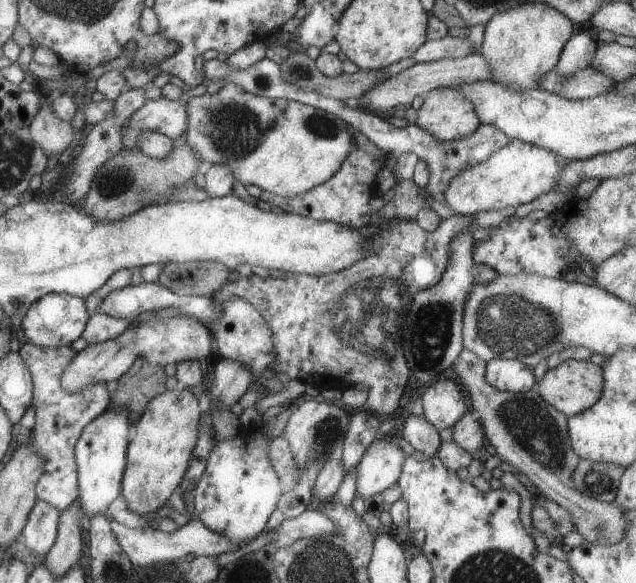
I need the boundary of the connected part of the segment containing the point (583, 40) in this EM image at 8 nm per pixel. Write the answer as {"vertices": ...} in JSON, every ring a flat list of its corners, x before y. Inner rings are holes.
{"vertices":[[582,30,571,35,555,64,557,73,566,78,573,72,588,67,596,47,587,31]]}

